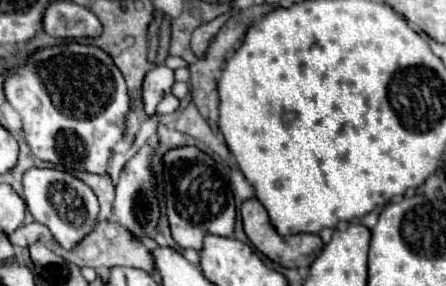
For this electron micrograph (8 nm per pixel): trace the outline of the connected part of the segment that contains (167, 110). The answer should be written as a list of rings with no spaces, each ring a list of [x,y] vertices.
[[[166,94],[166,96],[162,98],[162,102],[158,104],[156,112],[158,112],[158,114],[172,114],[174,110],[178,110],[178,106],[180,106],[180,100],[174,98],[172,94]]]

